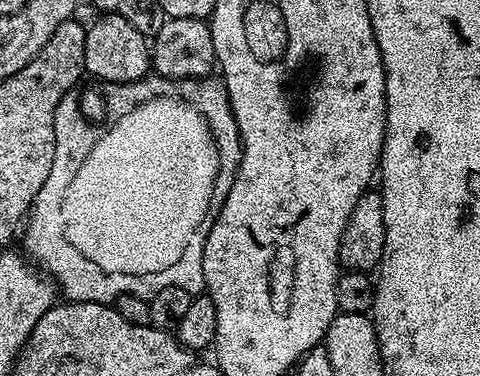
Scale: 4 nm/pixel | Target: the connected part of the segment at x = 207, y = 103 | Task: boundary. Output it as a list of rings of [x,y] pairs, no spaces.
[[[149,75],[142,81],[133,81],[131,85],[123,86],[124,113],[134,111],[139,105],[188,105],[200,121],[204,121],[204,129],[208,129],[208,141],[212,141],[212,153],[216,153],[216,173],[212,173],[212,185],[232,185],[236,178],[236,168],[240,165],[240,132],[236,126],[236,120],[232,114],[232,108],[228,102],[228,91],[224,87],[223,80],[216,81],[212,75],[199,79],[169,79],[159,75]]]

